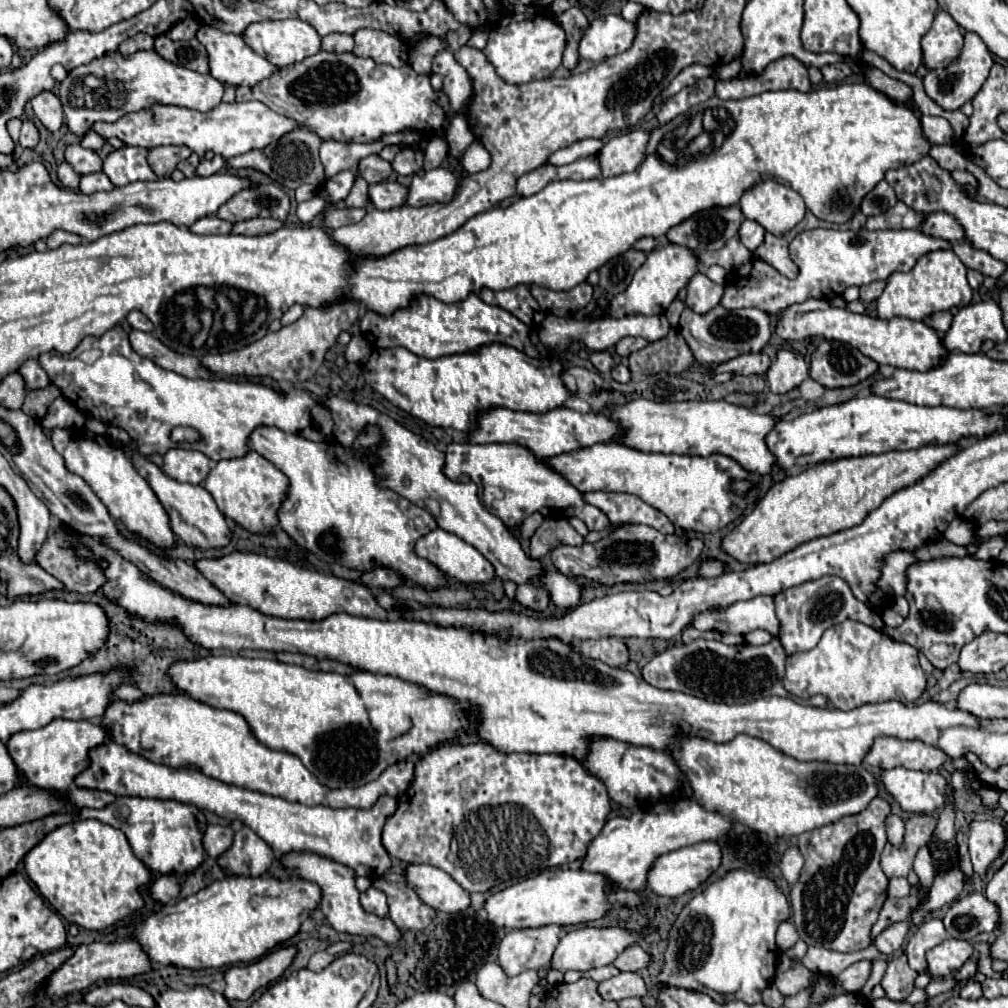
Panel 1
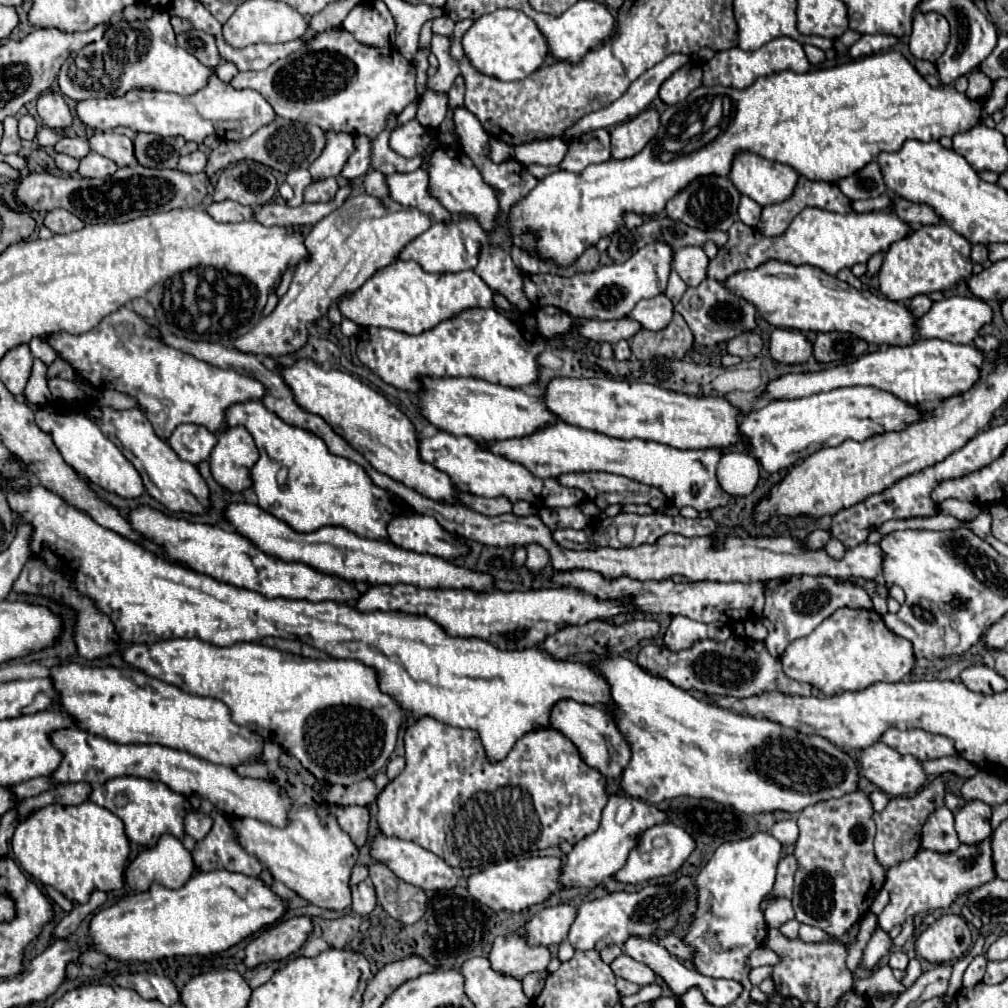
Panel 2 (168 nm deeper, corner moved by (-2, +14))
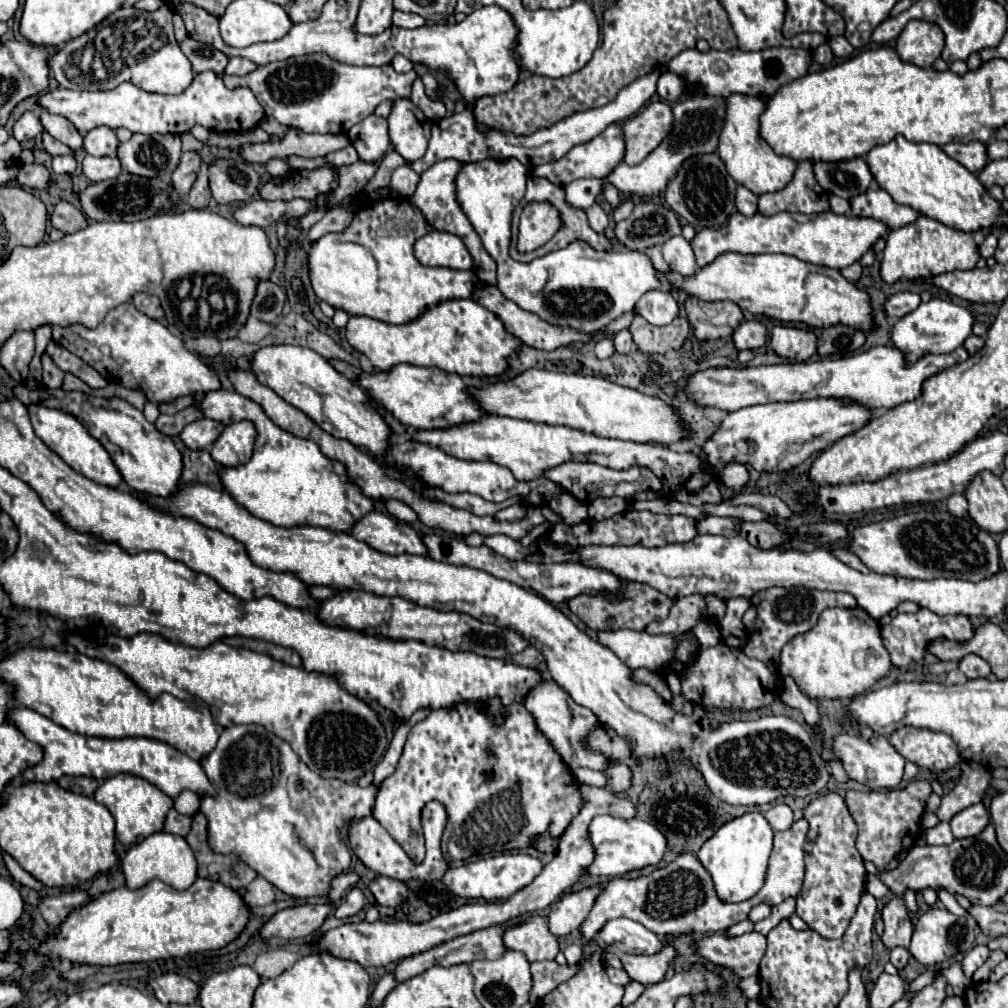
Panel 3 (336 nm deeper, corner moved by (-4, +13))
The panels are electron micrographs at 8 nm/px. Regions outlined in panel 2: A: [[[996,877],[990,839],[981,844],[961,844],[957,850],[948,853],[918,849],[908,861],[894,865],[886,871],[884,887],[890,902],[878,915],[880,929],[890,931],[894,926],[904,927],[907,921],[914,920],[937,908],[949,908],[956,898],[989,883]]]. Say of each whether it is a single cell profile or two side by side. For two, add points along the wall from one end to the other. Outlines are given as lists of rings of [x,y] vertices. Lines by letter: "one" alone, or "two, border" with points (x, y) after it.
A: one

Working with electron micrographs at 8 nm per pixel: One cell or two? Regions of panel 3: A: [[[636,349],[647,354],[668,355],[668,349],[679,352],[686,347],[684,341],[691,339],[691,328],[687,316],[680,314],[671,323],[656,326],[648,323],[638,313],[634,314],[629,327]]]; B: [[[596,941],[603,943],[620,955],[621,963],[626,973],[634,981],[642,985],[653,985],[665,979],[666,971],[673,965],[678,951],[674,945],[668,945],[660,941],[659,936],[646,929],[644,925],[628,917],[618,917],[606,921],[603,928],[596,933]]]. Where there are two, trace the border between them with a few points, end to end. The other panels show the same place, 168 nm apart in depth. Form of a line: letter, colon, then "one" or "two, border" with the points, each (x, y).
A: one
B: two, border (664, 943), (657, 952), (652, 954), (622, 953), (620, 955)

